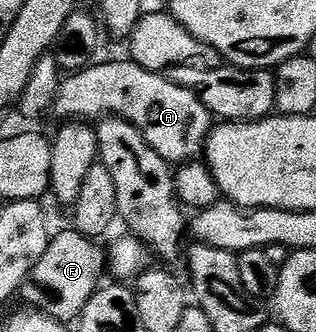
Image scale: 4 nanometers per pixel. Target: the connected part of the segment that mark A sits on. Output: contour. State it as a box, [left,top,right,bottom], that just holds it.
[51,58,214,165]

